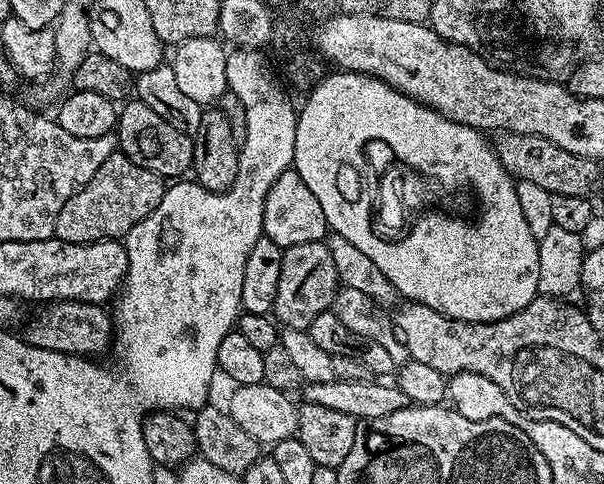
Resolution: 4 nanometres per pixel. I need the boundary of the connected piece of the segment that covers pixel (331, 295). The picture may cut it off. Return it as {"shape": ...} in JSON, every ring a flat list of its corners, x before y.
{"shape":[[316,240,315,242,299,242,299,246,291,246,283,251,283,266,279,269,279,290,275,290,275,306,272,315,281,328,308,329,319,314,330,311,334,307,333,299,337,296,339,281,335,274,335,262,331,259,328,243]]}

